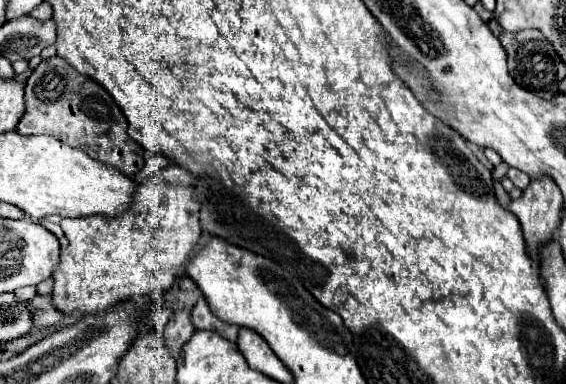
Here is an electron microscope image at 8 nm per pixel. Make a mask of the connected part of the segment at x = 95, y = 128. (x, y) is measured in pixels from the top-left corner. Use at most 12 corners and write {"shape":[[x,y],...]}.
{"shape":[[62,57],[26,81],[20,135],[50,135],[126,175],[144,149],[114,99]]}

